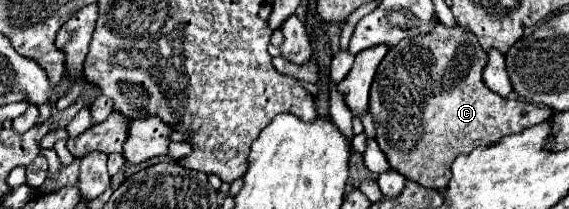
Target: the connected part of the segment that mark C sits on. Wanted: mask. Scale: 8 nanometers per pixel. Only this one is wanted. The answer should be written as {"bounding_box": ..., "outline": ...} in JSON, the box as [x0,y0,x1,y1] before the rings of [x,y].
{"bounding_box":[369,24,553,190],"outline":[[[439,24],[429,36],[401,40],[385,54],[375,72],[375,82],[371,84],[369,112],[377,126],[377,144],[385,152],[395,172],[403,174],[407,180],[419,182],[425,188],[445,190],[451,178],[451,164],[459,154],[469,154],[477,146],[491,146],[503,136],[521,132],[523,128],[539,124],[553,114],[551,108],[541,108],[529,102],[509,100],[493,94],[483,82],[485,66],[487,56],[483,56],[475,36],[461,26],[449,28]]]}

